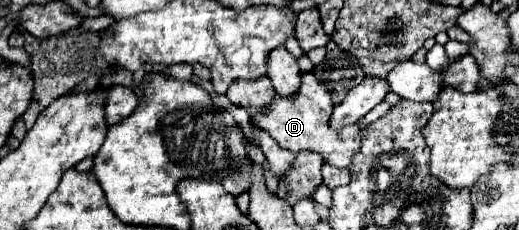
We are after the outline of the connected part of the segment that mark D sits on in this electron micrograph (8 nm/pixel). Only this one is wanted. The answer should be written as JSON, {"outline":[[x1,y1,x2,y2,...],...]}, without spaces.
{"outline":[[301,74,303,84,293,98,275,98,275,102,269,106,265,114,255,118,257,126,267,130,281,148,287,148,291,152,319,152,327,164,337,166,337,168,349,168,353,154,359,152,361,146,361,134,365,126,345,126,343,130,331,130,329,128,329,118,333,114,333,98,331,92,313,76,313,74]]}

